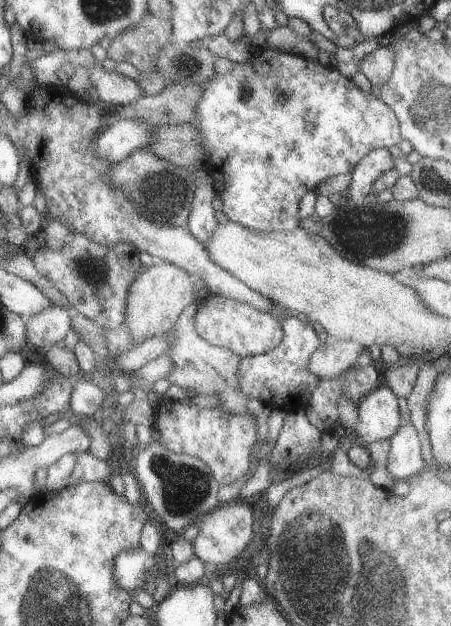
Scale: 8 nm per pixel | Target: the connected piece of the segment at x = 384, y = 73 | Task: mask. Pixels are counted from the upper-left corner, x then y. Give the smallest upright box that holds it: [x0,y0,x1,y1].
[360,46,394,89]

